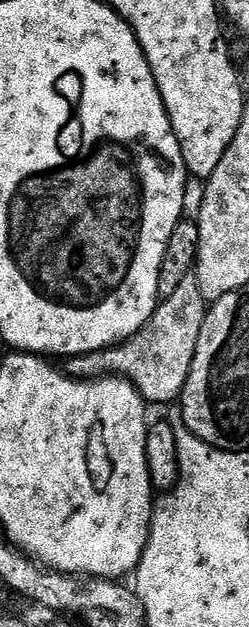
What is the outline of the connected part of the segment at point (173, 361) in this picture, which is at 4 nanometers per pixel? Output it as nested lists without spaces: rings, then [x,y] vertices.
[[[190,275],[173,295],[162,298],[149,323],[145,323],[145,327],[129,340],[96,353],[80,353],[74,358],[74,376],[85,381],[100,377],[126,377],[135,384],[144,401],[152,406],[178,402],[184,396],[183,388],[193,367],[197,339],[201,339],[201,327],[207,318],[208,308],[209,302],[203,296],[199,282]]]

